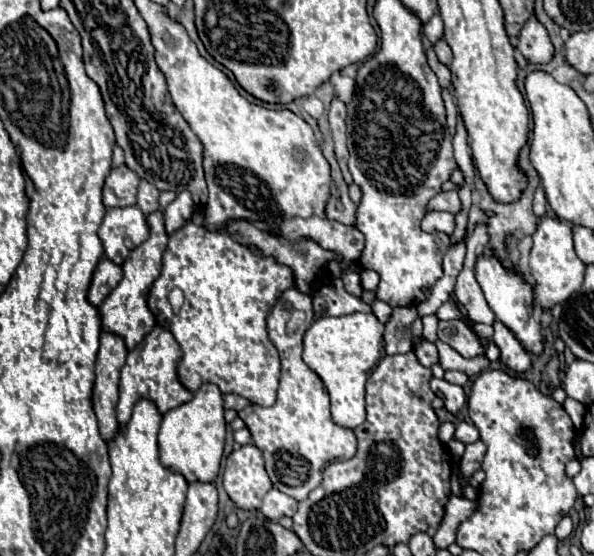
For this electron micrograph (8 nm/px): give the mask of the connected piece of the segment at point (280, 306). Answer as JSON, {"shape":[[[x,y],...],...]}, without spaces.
{"shape":[[[295,286],[283,292],[267,318],[269,340],[281,356],[281,380],[277,388],[277,400],[269,408],[249,404],[247,408],[239,410],[239,418],[251,430],[253,444],[263,452],[267,474],[273,486],[299,502],[305,500],[309,492],[321,484],[321,474],[327,464],[353,458],[357,452],[357,438],[353,430],[341,428],[331,420],[329,394],[321,378],[301,358],[303,334],[313,320],[315,314],[311,306],[311,296],[301,294]]]}

